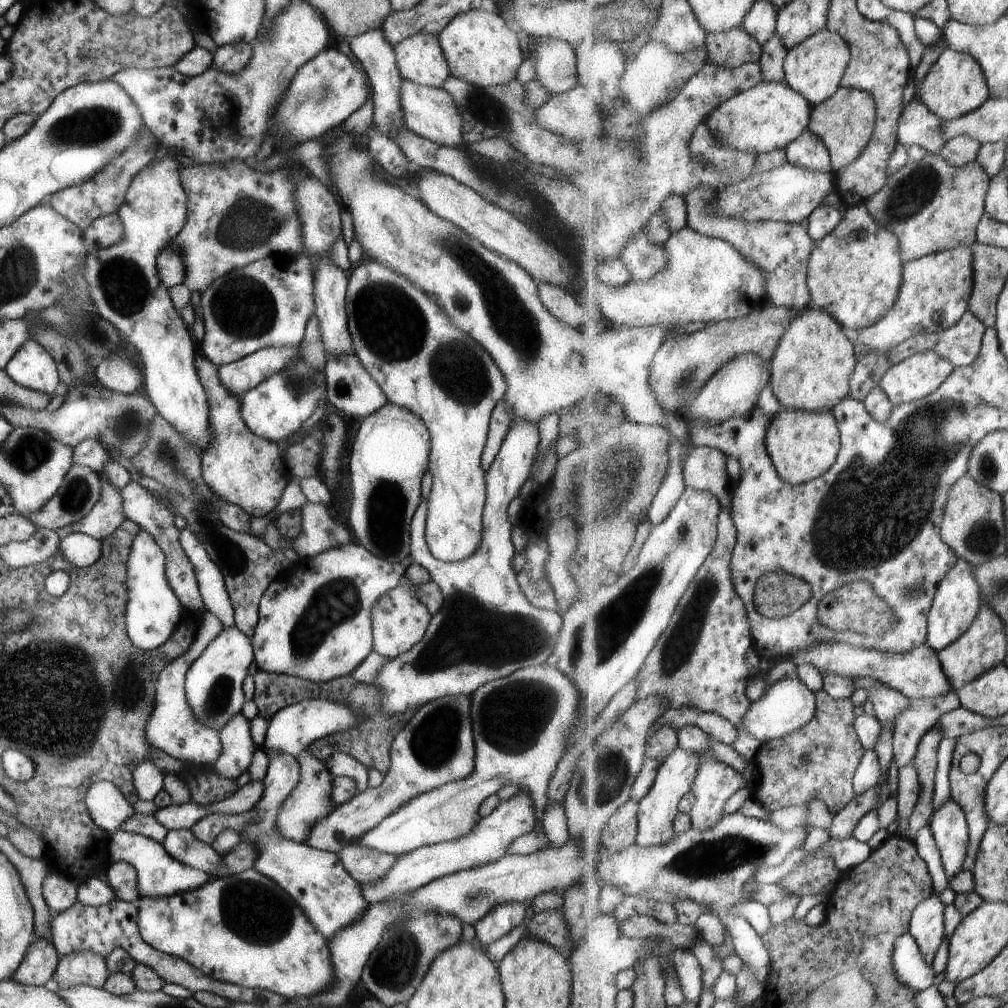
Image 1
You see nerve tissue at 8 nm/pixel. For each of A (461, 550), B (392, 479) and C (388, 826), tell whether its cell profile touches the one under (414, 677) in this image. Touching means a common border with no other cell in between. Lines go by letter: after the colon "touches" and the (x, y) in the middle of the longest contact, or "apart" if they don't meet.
A: touches (481, 530)
B: touches (409, 530)
C: touches (505, 675)

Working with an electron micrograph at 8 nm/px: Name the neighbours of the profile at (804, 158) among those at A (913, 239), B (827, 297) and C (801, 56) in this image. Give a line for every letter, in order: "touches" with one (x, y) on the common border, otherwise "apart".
A: apart
B: apart
C: apart

